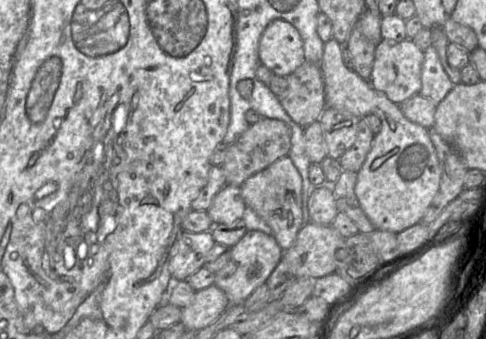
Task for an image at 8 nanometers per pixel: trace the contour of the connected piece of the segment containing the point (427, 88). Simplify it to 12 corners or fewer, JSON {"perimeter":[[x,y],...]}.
{"perimeter":[[436,49],[424,51],[419,94],[437,106],[454,84]]}

